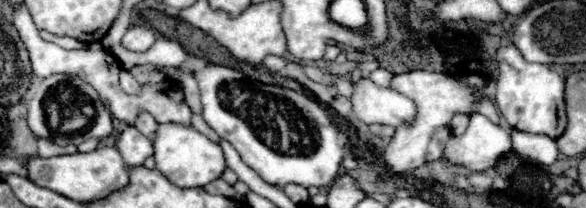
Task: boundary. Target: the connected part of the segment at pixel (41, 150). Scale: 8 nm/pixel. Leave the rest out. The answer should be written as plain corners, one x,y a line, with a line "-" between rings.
38,140
38,156
40,158
52,158
52,156
56,156
56,148
62,148
62,146
54,144
52,140

